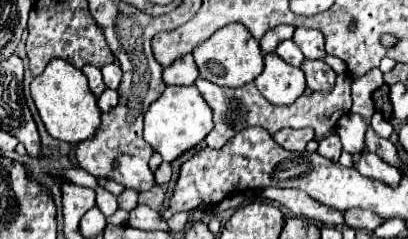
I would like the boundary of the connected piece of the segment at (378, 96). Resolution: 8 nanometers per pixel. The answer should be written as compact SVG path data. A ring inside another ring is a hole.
M382 85L376 93L374 93L374 105L376 105L376 111L382 113L384 119L392 119L392 103L390 103L390 87L388 85Z

